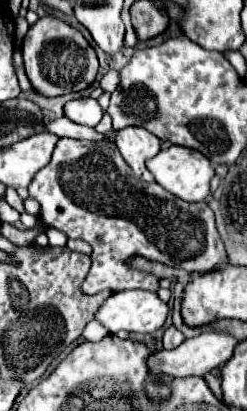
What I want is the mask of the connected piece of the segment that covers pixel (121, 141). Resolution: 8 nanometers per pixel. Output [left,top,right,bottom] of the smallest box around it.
[115,127,161,181]

